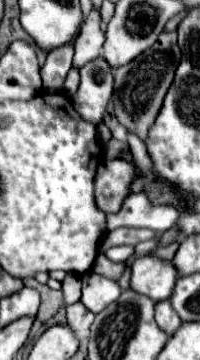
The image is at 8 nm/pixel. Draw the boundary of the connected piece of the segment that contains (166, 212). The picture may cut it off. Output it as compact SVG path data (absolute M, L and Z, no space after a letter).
M144 192L132 194L124 200L122 208L116 214L106 216L106 228L150 228L154 232L166 232L178 220L178 212L174 208L150 208Z

